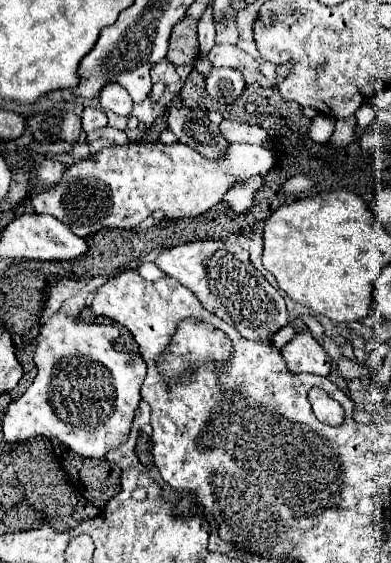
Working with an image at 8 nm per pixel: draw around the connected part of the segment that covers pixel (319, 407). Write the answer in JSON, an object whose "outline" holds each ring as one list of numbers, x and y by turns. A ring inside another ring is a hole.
{"outline":[[320,387,312,388,308,393,308,399,314,415,320,419,320,422,328,423,328,425,340,425,340,423,343,423,343,408,340,407,338,401,330,399,330,395,324,389,320,389]]}

